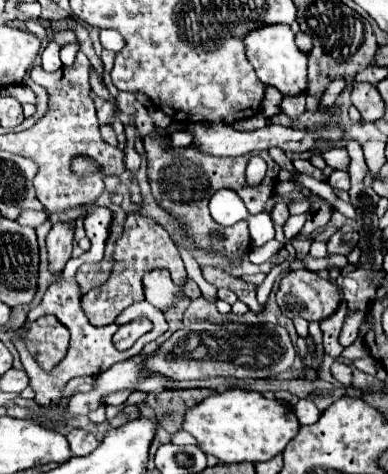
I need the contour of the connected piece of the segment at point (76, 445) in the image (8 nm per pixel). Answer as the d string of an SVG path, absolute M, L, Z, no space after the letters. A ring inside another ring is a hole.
M74 429L68 437L68 445L74 453L74 457L82 457L82 455L90 455L96 447L98 447L98 441L92 433L84 431L84 429Z

